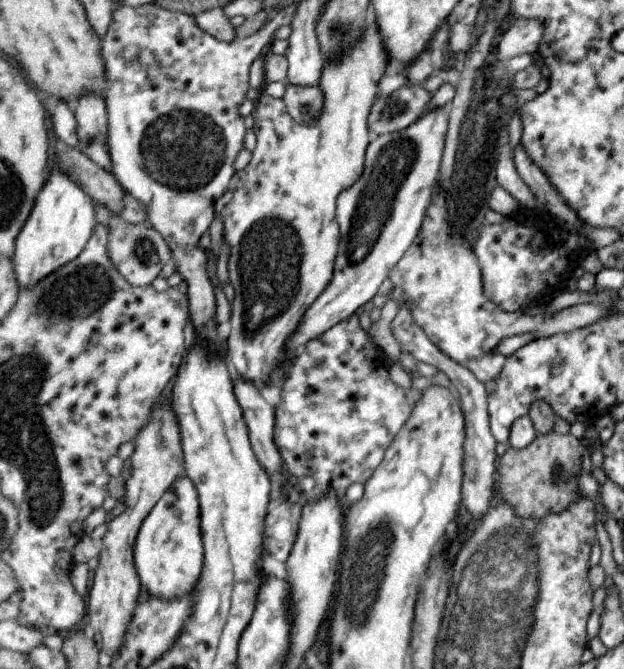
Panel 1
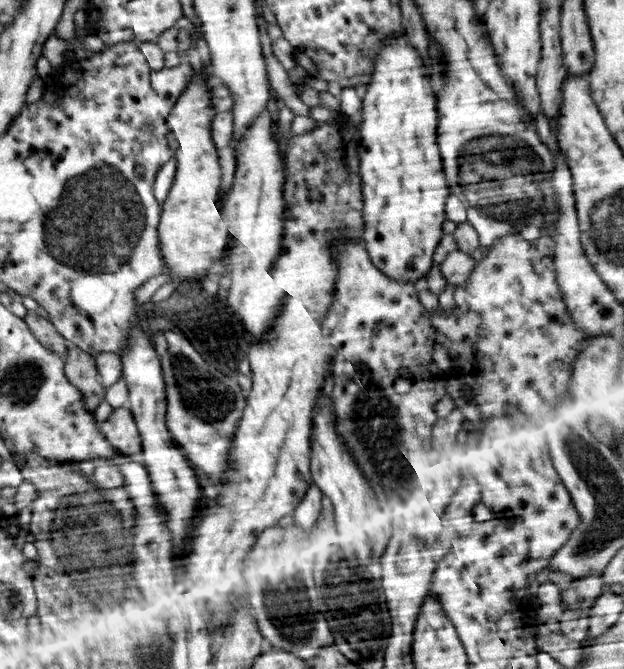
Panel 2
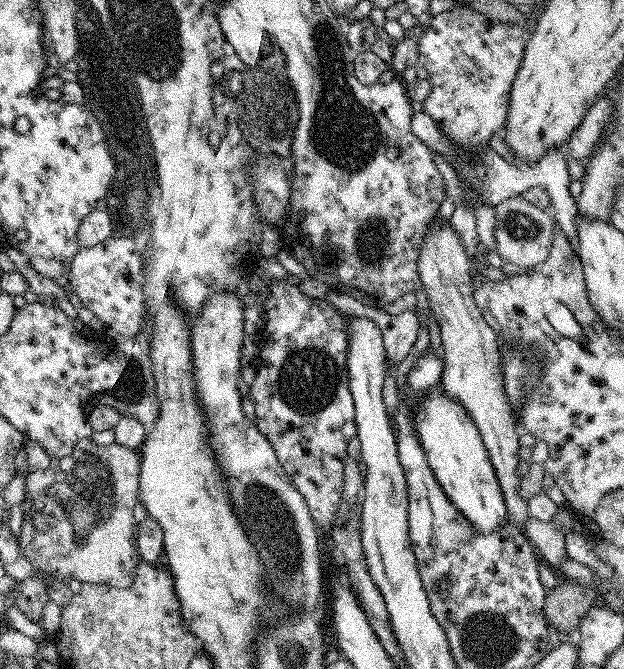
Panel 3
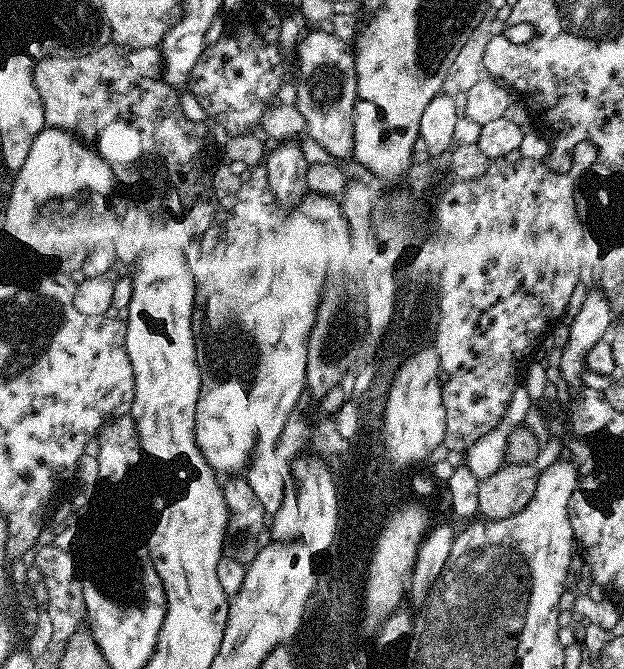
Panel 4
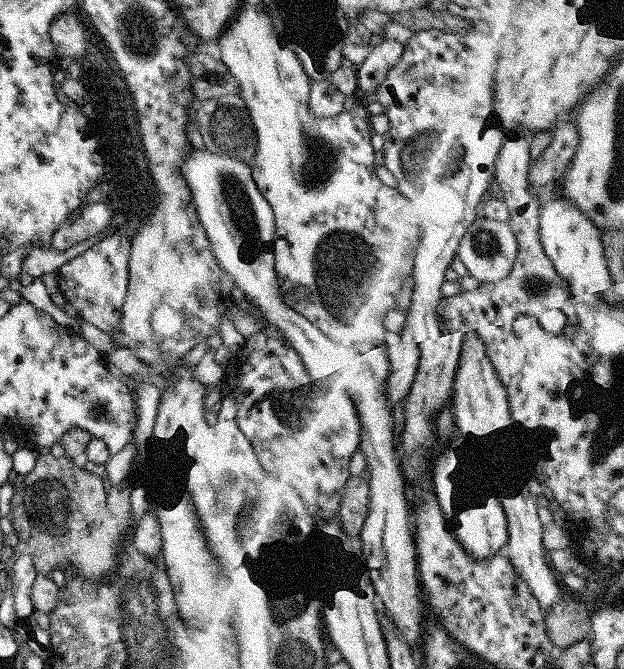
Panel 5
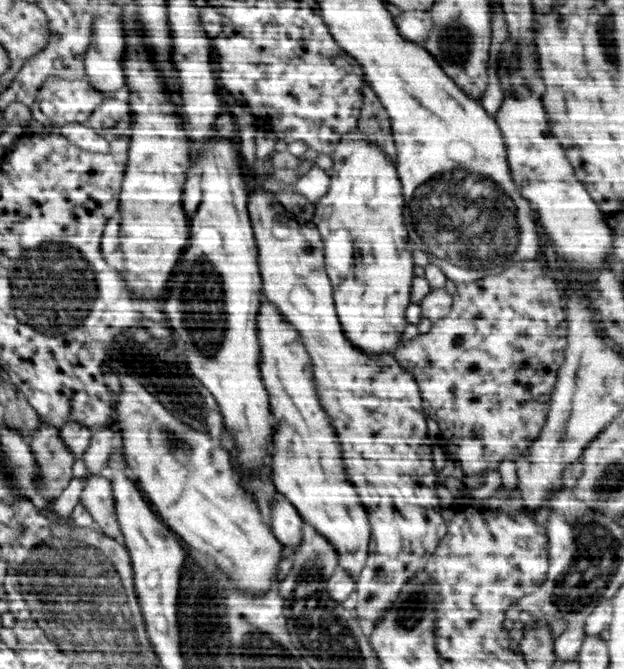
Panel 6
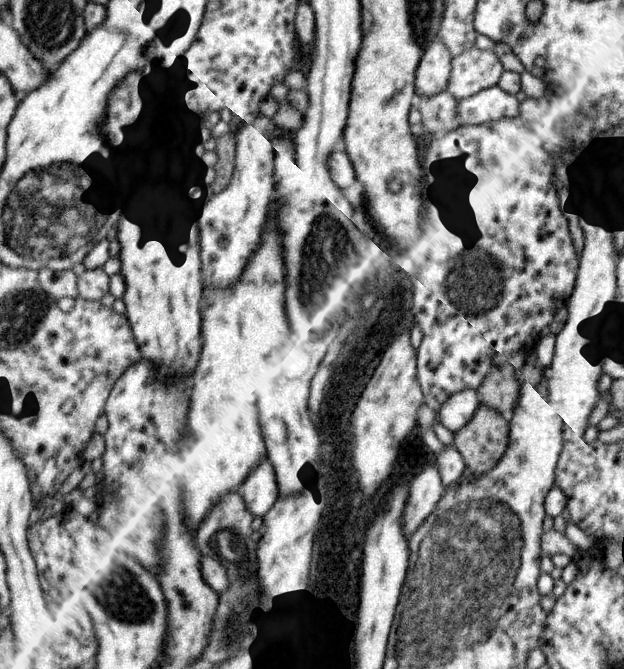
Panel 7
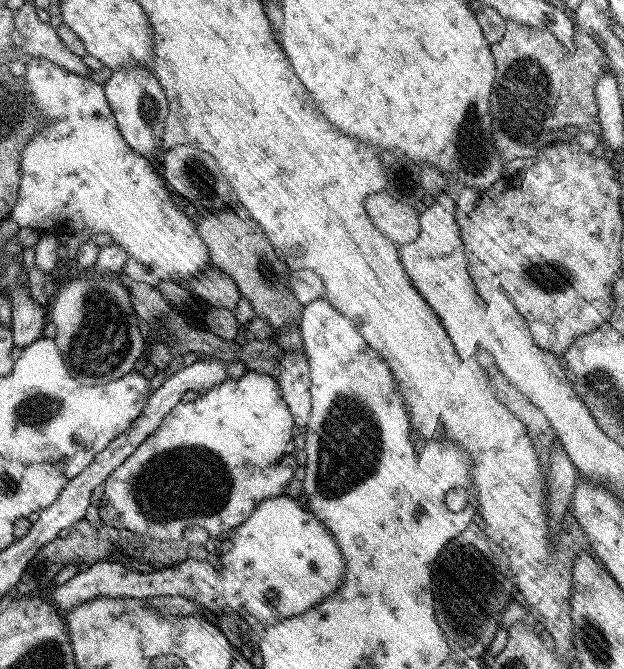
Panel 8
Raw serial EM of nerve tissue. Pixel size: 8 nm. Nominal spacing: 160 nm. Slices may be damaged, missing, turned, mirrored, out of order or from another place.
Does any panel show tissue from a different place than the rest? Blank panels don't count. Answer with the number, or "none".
8

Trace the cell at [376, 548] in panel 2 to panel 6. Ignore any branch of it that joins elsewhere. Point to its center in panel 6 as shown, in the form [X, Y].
[307, 469]

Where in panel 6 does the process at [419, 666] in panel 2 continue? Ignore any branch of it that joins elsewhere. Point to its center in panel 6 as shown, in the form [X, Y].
[405, 636]

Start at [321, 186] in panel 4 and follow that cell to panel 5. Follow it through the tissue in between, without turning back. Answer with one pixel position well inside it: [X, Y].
[326, 101]

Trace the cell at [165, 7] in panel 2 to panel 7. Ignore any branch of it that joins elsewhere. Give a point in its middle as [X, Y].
[477, 69]

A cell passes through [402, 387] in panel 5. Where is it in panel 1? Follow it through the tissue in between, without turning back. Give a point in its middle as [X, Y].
[260, 418]

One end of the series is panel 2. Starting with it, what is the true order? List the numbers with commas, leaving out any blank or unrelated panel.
2, 6, 7, 4, 1, 5, 3

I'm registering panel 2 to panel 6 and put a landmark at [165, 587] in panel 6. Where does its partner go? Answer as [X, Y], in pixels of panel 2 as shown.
[185, 538]

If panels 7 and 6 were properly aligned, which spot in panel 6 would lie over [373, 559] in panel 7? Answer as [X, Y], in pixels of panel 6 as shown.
[177, 585]

